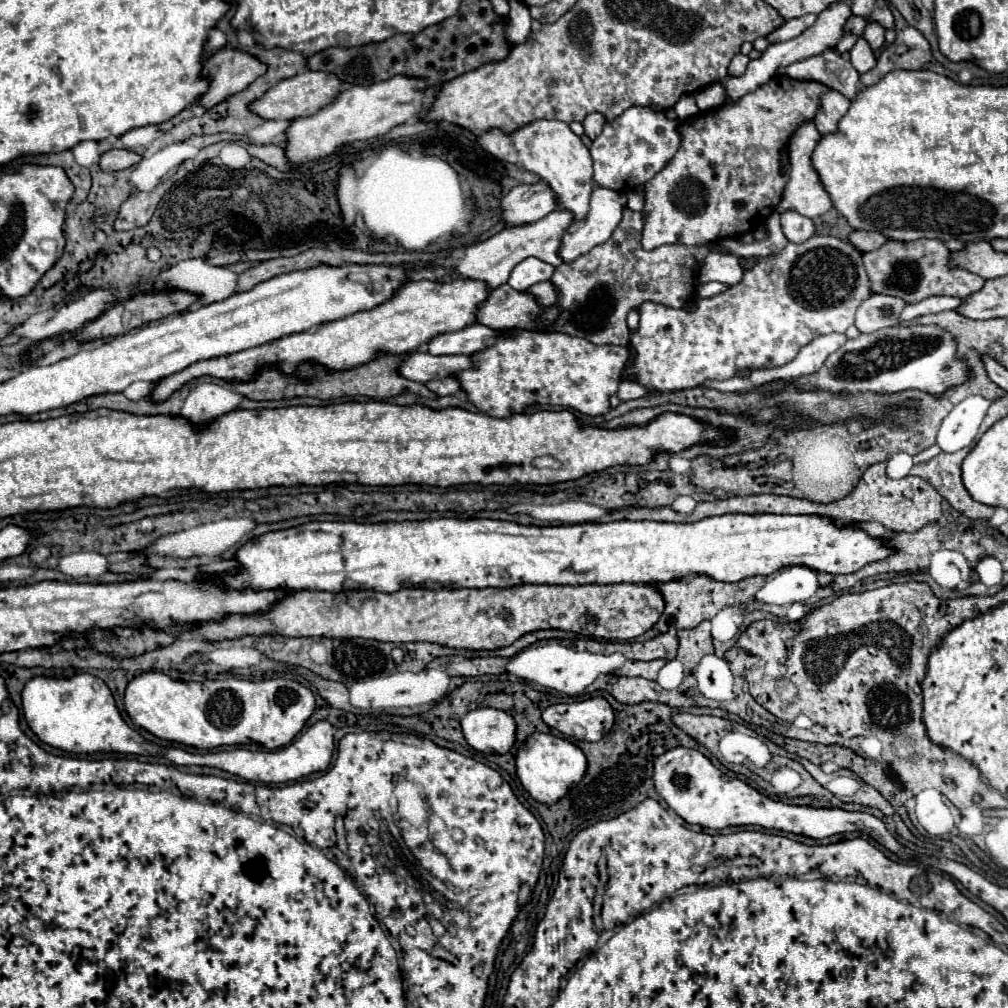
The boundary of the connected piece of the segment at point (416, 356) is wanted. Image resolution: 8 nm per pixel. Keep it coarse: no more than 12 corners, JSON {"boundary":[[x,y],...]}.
{"boundary":[[414,350],[398,374],[426,384],[470,366],[470,356]]}

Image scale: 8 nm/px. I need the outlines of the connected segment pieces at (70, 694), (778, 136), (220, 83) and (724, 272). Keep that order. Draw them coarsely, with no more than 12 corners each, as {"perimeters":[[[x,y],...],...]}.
{"perimeters":[[[88,672],[34,676],[34,734],[74,754],[148,755],[110,688]],[[786,76],[678,124],[642,248],[740,238],[820,82]],[[222,48],[202,64],[208,90],[196,104],[210,110],[242,92],[266,66]],[[710,252],[696,268],[696,282],[738,284],[734,254]]]}

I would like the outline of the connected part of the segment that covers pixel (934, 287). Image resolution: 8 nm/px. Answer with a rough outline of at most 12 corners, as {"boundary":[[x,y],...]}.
{"boundary":[[942,240],[862,254],[872,294],[916,304],[964,298],[984,280],[950,264]]}

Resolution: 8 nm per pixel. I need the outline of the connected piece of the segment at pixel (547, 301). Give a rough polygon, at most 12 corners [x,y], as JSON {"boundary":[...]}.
{"boundary":[[540,282],[528,292],[538,294],[542,306],[554,304],[554,286]]}

